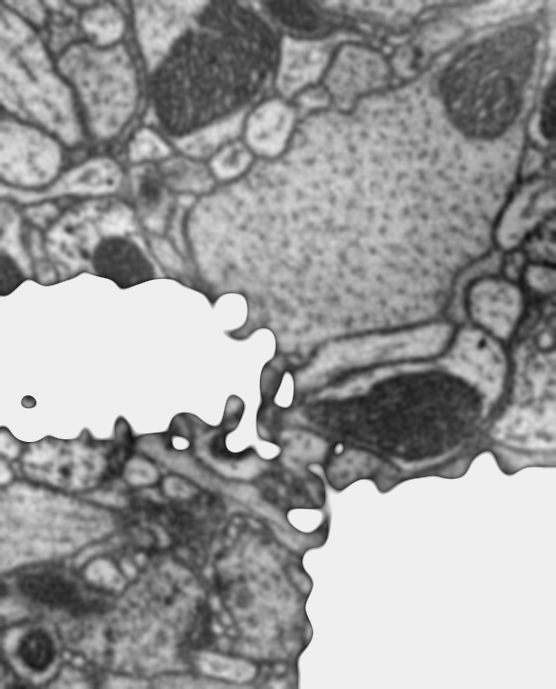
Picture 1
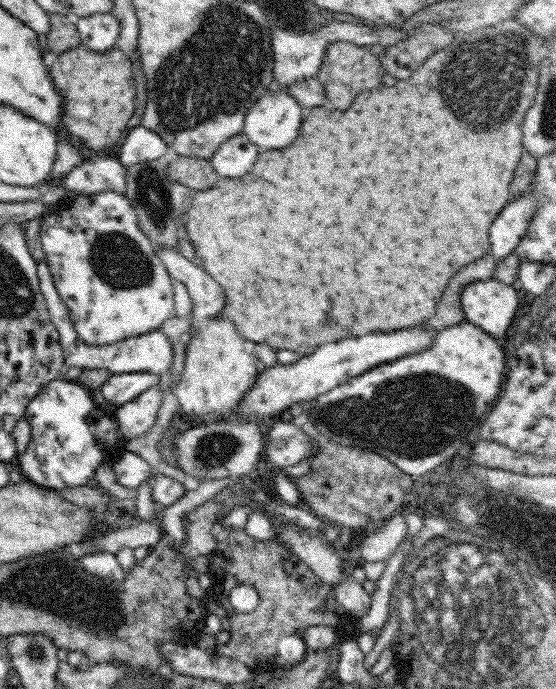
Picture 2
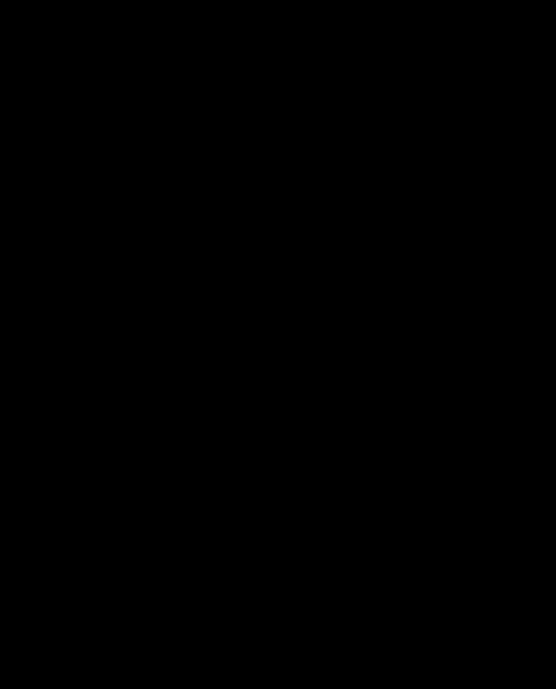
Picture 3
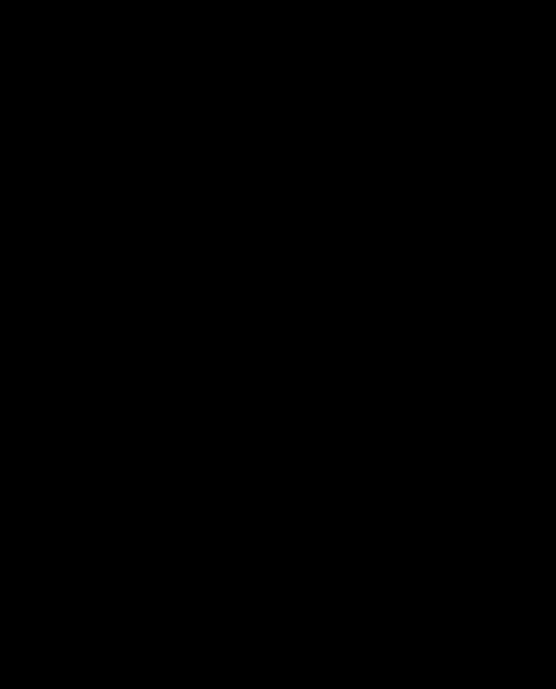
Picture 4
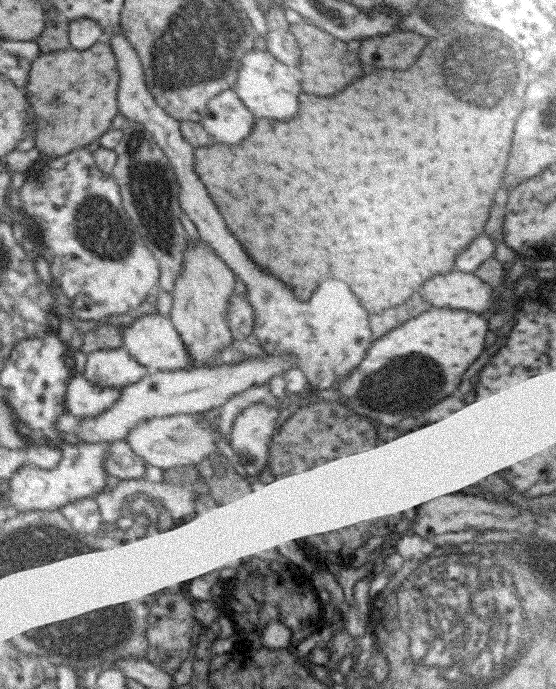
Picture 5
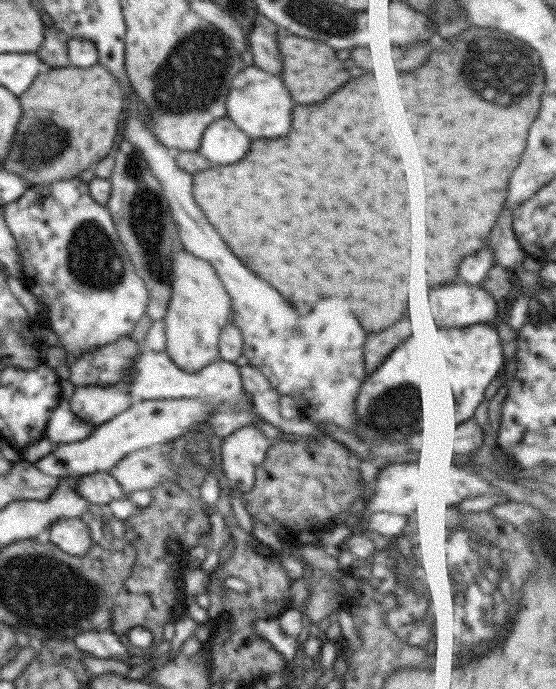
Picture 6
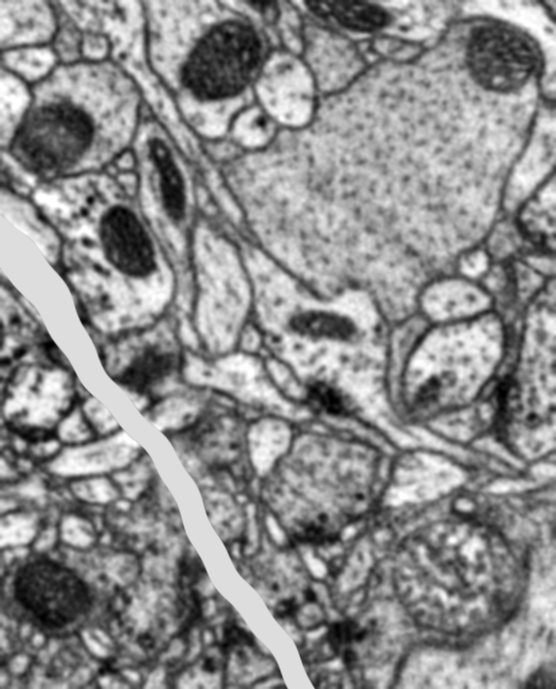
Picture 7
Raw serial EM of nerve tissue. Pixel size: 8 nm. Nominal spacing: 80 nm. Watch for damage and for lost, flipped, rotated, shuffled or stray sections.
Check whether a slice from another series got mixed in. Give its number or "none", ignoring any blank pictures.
none

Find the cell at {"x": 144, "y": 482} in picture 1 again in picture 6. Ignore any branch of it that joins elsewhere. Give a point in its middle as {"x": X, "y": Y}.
{"x": 26, "y": 519}

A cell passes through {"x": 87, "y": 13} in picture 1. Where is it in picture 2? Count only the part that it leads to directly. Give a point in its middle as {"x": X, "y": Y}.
{"x": 100, "y": 32}

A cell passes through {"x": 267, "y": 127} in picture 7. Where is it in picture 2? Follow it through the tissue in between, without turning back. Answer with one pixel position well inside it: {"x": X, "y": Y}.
{"x": 236, "y": 157}

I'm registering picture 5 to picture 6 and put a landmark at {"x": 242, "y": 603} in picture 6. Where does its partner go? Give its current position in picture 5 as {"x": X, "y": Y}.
{"x": 268, "y": 626}

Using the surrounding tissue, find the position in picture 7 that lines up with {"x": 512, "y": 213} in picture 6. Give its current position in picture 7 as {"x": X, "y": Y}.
{"x": 517, "y": 205}

